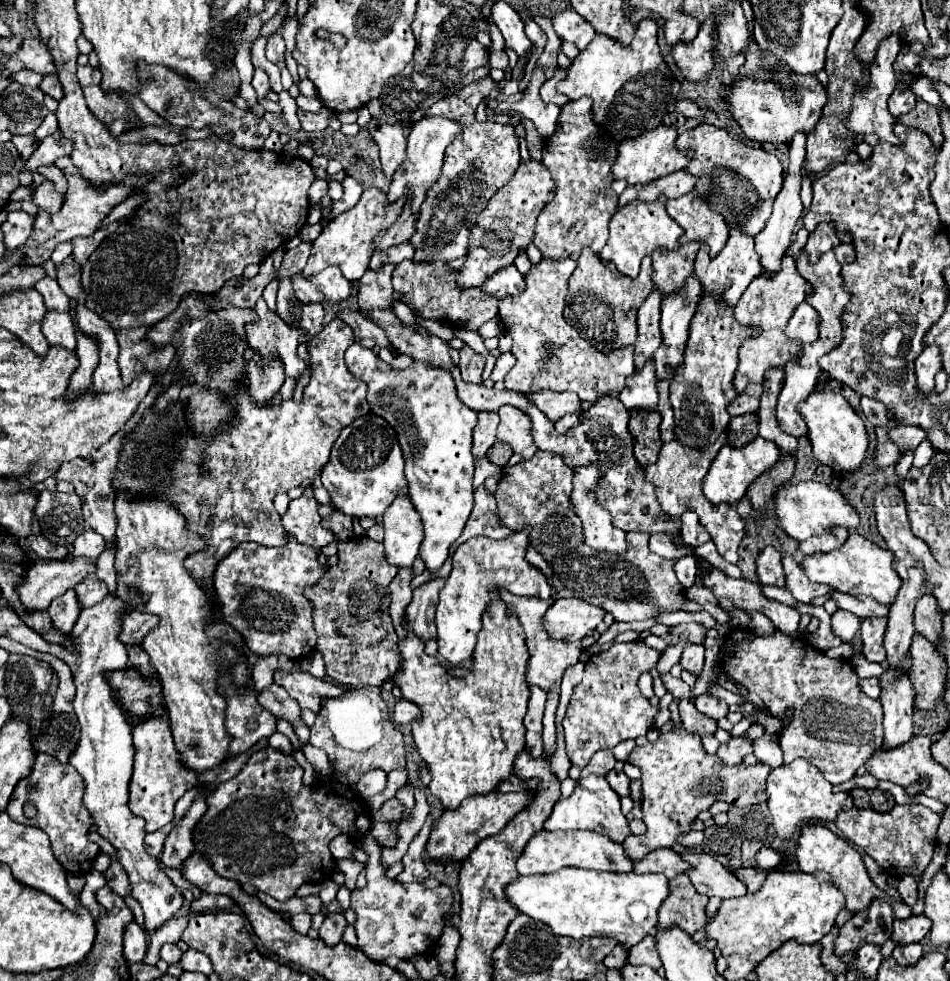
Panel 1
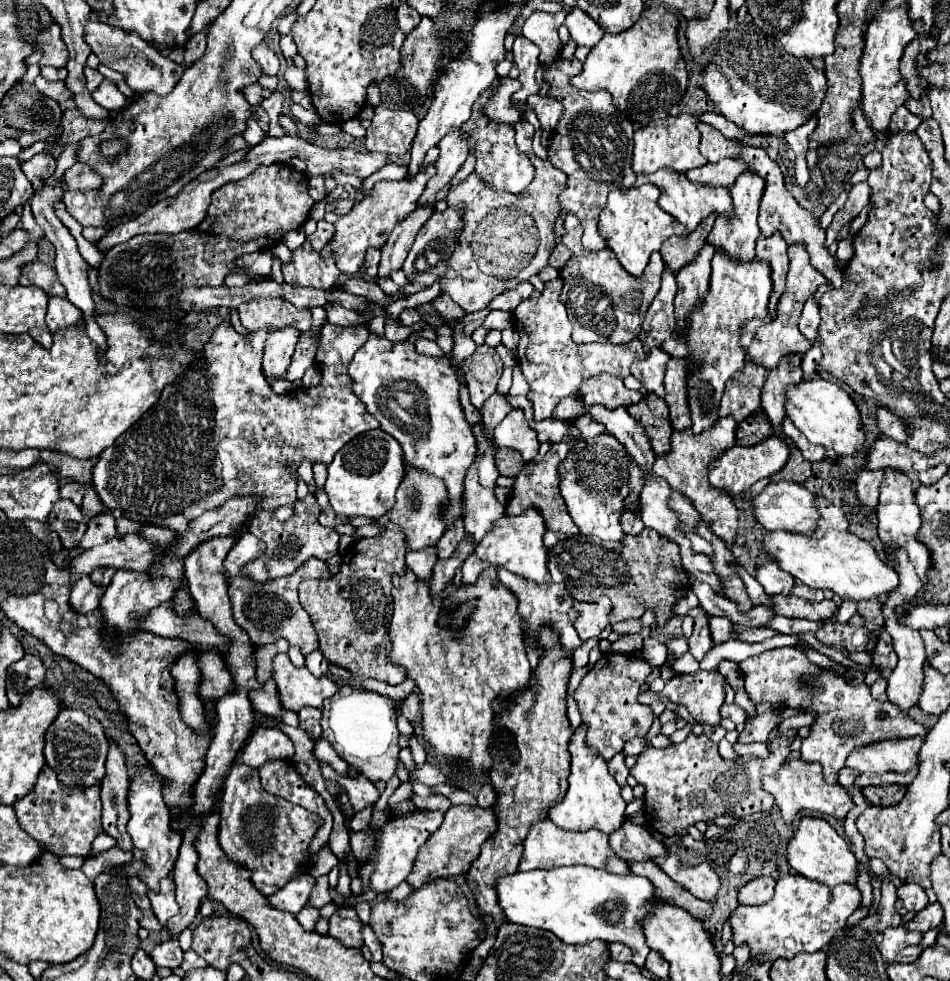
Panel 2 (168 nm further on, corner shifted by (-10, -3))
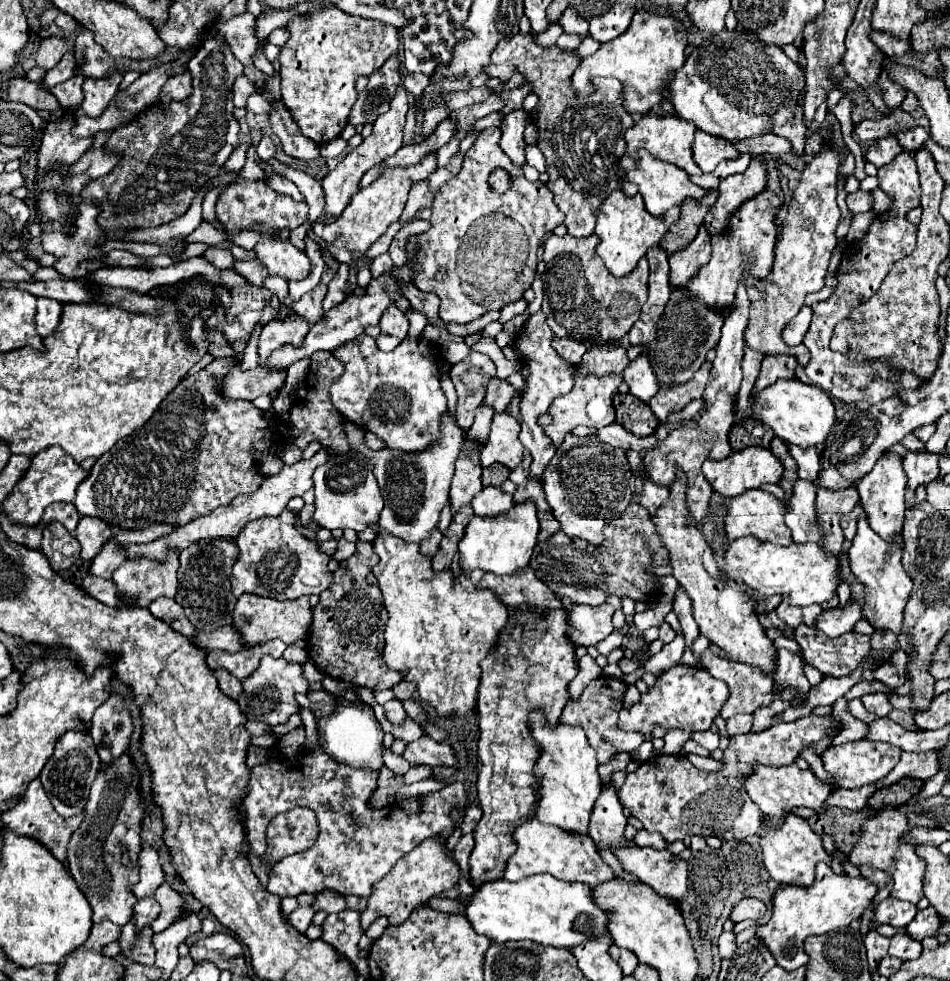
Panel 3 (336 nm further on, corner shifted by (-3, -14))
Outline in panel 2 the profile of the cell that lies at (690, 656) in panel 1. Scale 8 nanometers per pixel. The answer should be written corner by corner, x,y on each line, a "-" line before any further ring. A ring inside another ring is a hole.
703,616
695,618
695,630
693,630
693,634
691,634
691,638
687,642
689,642
689,652
693,654
693,658
697,662
701,662
705,658
705,654
713,646
709,626
707,626
707,618
703,618

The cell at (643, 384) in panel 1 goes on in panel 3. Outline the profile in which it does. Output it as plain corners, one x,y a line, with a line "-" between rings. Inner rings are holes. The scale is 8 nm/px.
638,355
624,371
624,381
630,387
630,393
638,399
642,399
644,403
648,403
654,393
658,393
658,383
656,383
656,375
654,369
648,361
646,355

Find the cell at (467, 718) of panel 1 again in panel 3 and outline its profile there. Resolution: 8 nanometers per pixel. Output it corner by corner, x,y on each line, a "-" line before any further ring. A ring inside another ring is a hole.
372,527
376,531
376,539
372,541
374,553
380,557
380,561
372,567
374,577
378,579
380,591
384,595
384,605
388,609
388,625
386,625
386,647
384,647
384,663
400,671
406,681
418,683
420,699
430,703
438,715
466,715
472,713
476,707
476,695
478,695
478,681
482,675
480,661
486,657
486,653
492,649
494,641
498,639
498,633
508,623
508,611
506,605
486,589
480,589
470,573
456,573
448,567
446,571
432,571
430,555
420,553
418,543
406,543
388,531
382,531
380,527

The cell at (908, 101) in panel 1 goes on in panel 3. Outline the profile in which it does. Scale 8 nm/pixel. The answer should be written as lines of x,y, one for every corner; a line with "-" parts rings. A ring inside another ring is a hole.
890,135
886,139
878,139
878,141
870,143
870,147
866,149
866,161
870,161
872,165
876,165
880,169
880,167
892,163
900,151
902,151
902,147
898,145
896,137

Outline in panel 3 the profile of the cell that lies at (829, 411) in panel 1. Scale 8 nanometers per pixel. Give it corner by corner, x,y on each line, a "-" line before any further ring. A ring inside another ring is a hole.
778,379
778,383
758,391
758,395
752,397
752,417
766,423
776,437
790,445
798,447
824,447
824,441
836,421
834,405
830,397
812,385
806,385
798,379

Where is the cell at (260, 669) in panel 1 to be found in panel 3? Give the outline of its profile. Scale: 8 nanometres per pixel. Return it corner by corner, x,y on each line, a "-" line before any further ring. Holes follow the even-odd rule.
244,649
238,653
226,653
226,651
208,651
206,655
206,663
216,669
216,667
224,667
226,671
230,671
236,679
246,679
260,663
260,649

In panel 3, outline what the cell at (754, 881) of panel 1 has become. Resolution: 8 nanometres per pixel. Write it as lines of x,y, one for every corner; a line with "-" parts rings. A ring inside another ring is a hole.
742,899
742,903
738,903
730,915
730,919
734,923
744,921
744,919
762,919
766,915
766,905
758,899

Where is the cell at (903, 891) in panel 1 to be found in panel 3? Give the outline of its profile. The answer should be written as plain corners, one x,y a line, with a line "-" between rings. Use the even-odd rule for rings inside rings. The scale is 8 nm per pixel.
888,897
888,899
880,901
876,905
876,909
872,911
870,929
878,929
880,925
892,925
896,929
904,929
914,919
916,913
918,913
916,905

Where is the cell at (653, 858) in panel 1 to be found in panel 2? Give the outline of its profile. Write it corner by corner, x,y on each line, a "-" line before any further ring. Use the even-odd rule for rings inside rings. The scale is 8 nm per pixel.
629,820
609,834
609,844
625,862
653,862
667,852
663,842
655,840
643,826
635,826

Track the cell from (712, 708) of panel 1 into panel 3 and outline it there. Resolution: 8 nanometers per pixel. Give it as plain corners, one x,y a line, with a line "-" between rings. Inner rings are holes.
734,715
726,721
728,733
738,735
738,733
748,733
752,729
752,715

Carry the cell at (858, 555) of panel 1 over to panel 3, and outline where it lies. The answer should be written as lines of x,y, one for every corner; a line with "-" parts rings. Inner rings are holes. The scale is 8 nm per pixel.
740,537
740,539
734,539
730,543
726,543
726,549
724,549
724,563
726,567
722,569
724,573
724,579
726,581
742,581
744,585
748,585
750,589
758,591
760,595
764,597
770,597
770,595
782,595
782,597
788,597
788,603
790,605
798,605
798,607
808,607
808,605
814,605
814,603
824,603
828,601
830,597
836,595
836,587
840,583
840,575
836,573
836,557
828,557
824,555
822,547
818,543
790,543
790,545
774,545
774,543
768,543
768,541
756,541
752,537

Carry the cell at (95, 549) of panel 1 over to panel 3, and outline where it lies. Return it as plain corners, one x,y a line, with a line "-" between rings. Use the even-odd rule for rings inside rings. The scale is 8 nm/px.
82,517
78,527
76,527
76,539
82,545
82,559
94,559
94,555
102,549
102,545
106,543
106,539
112,537
112,531
106,523
102,523
102,519
90,519
90,517

